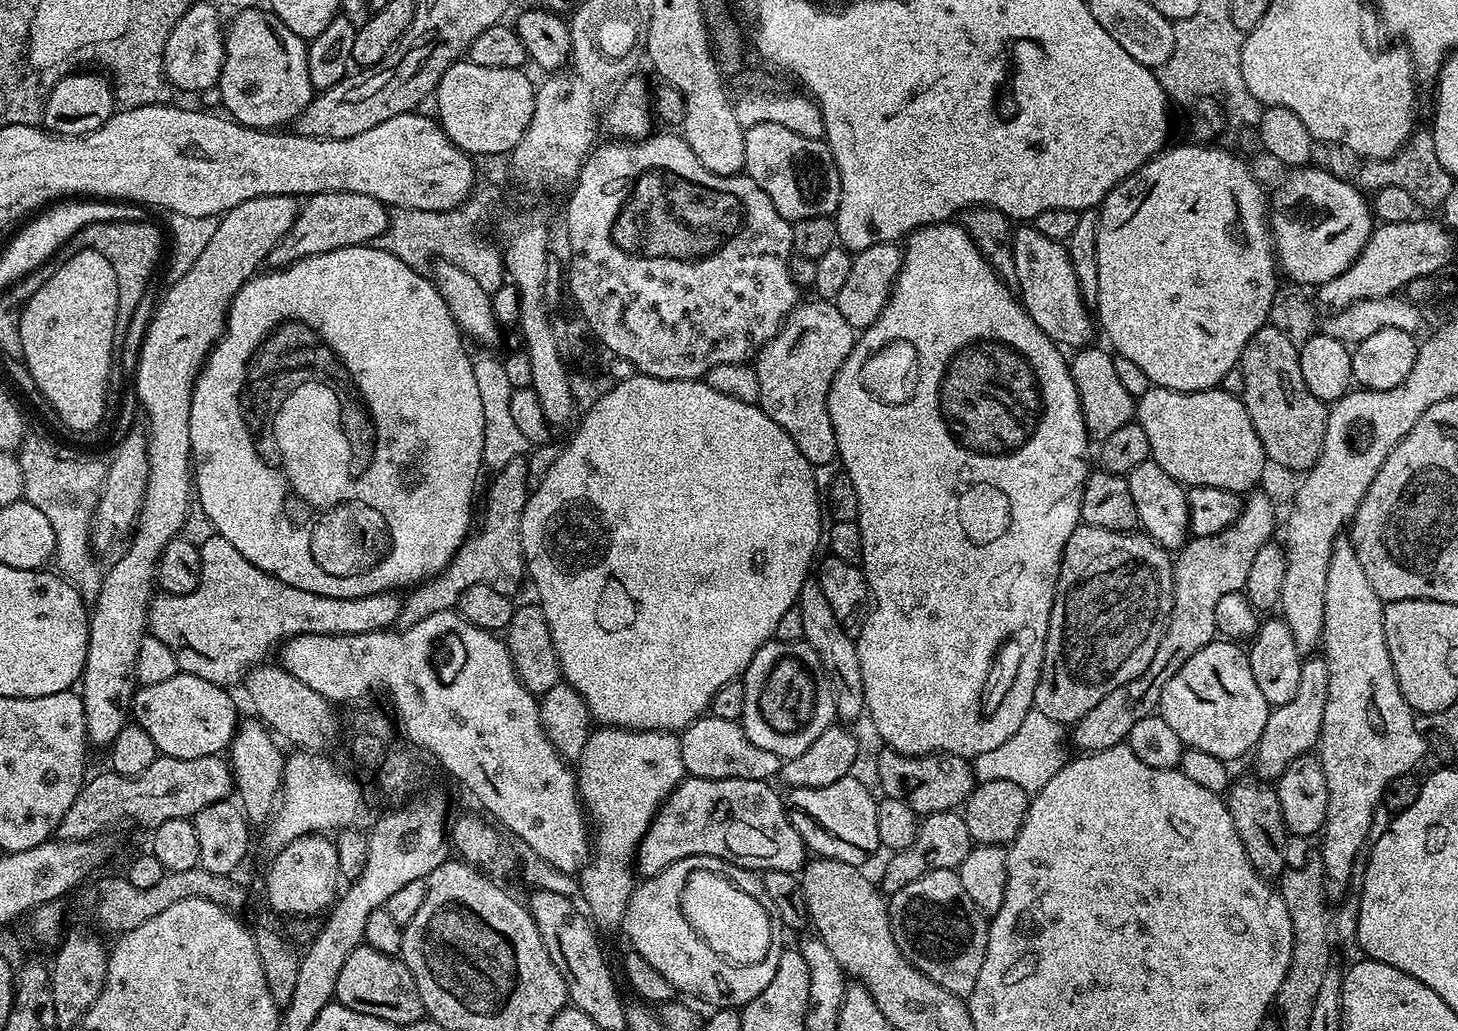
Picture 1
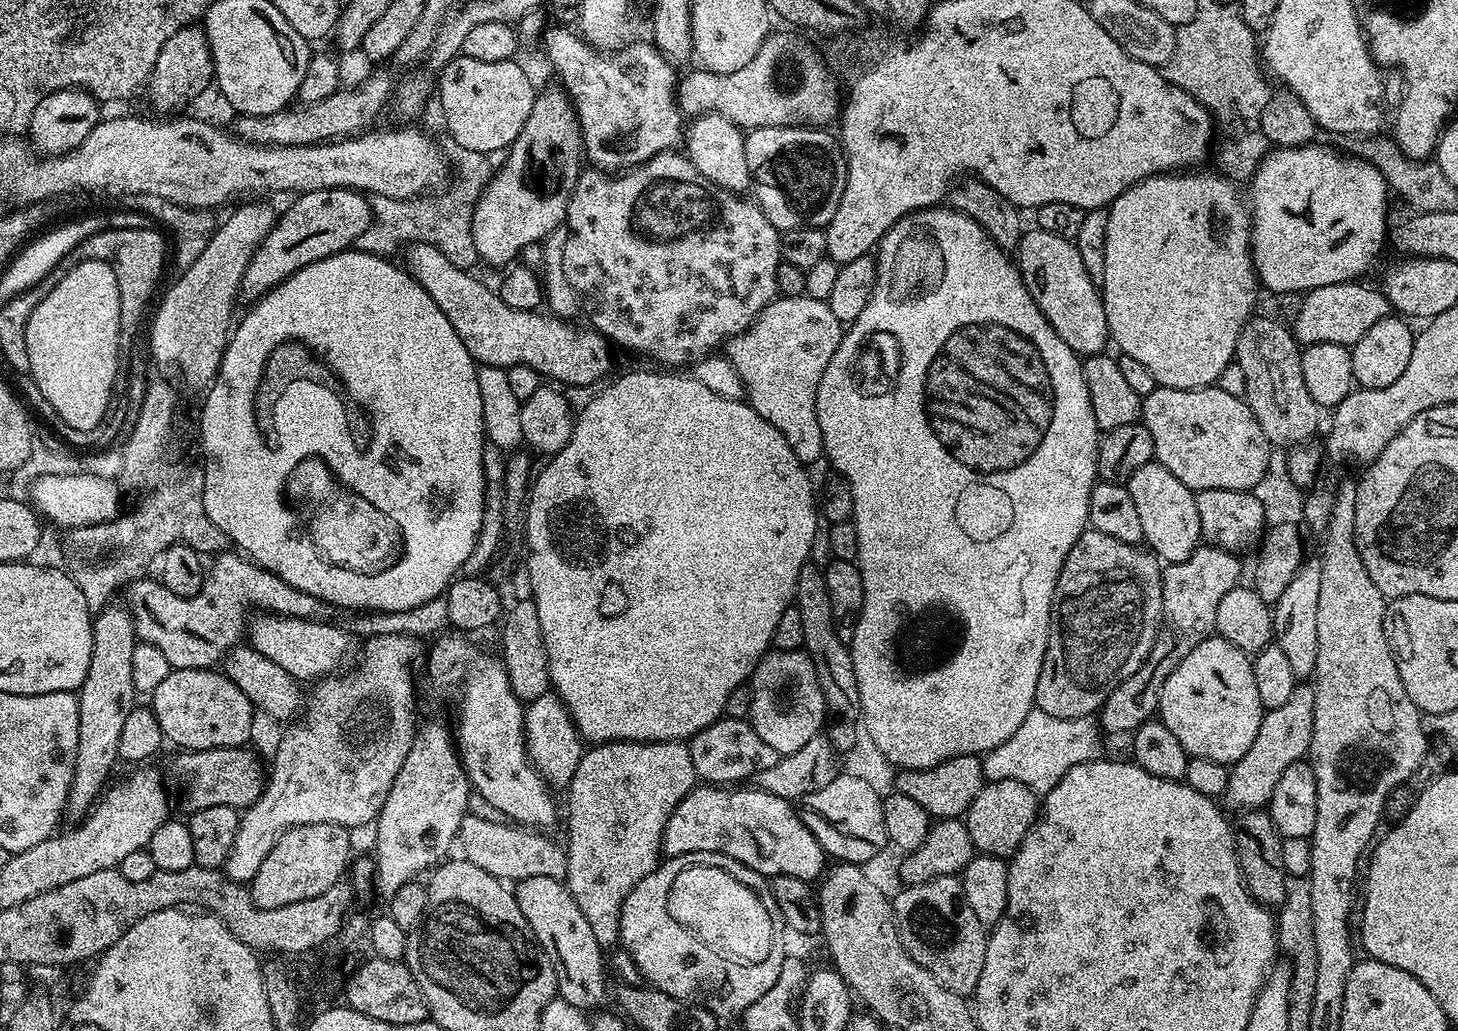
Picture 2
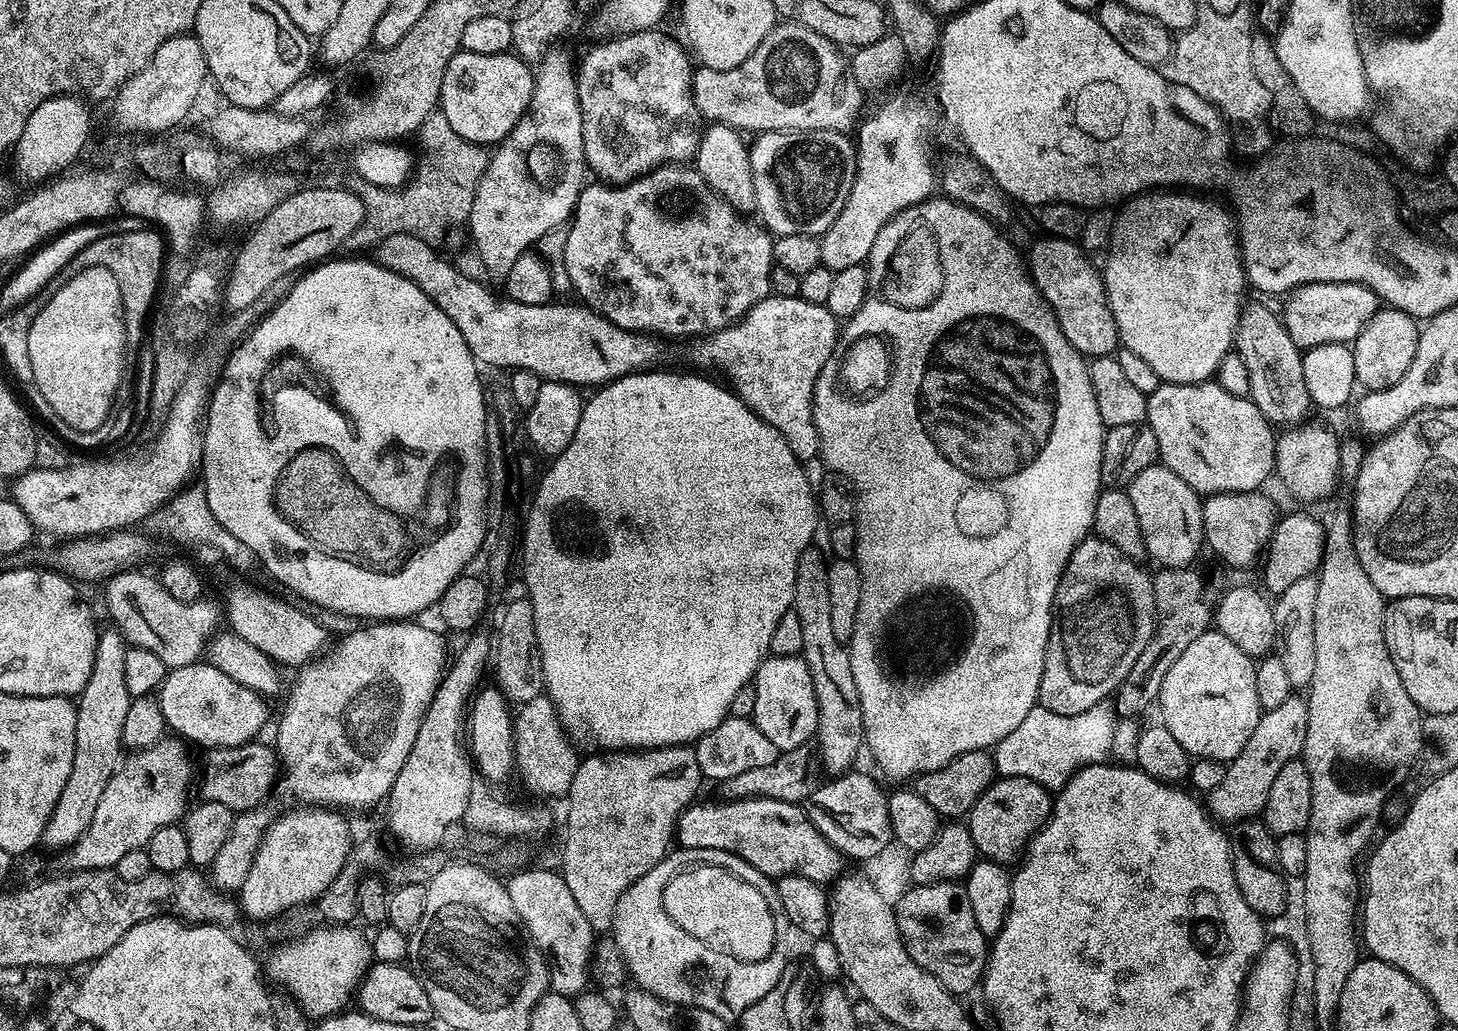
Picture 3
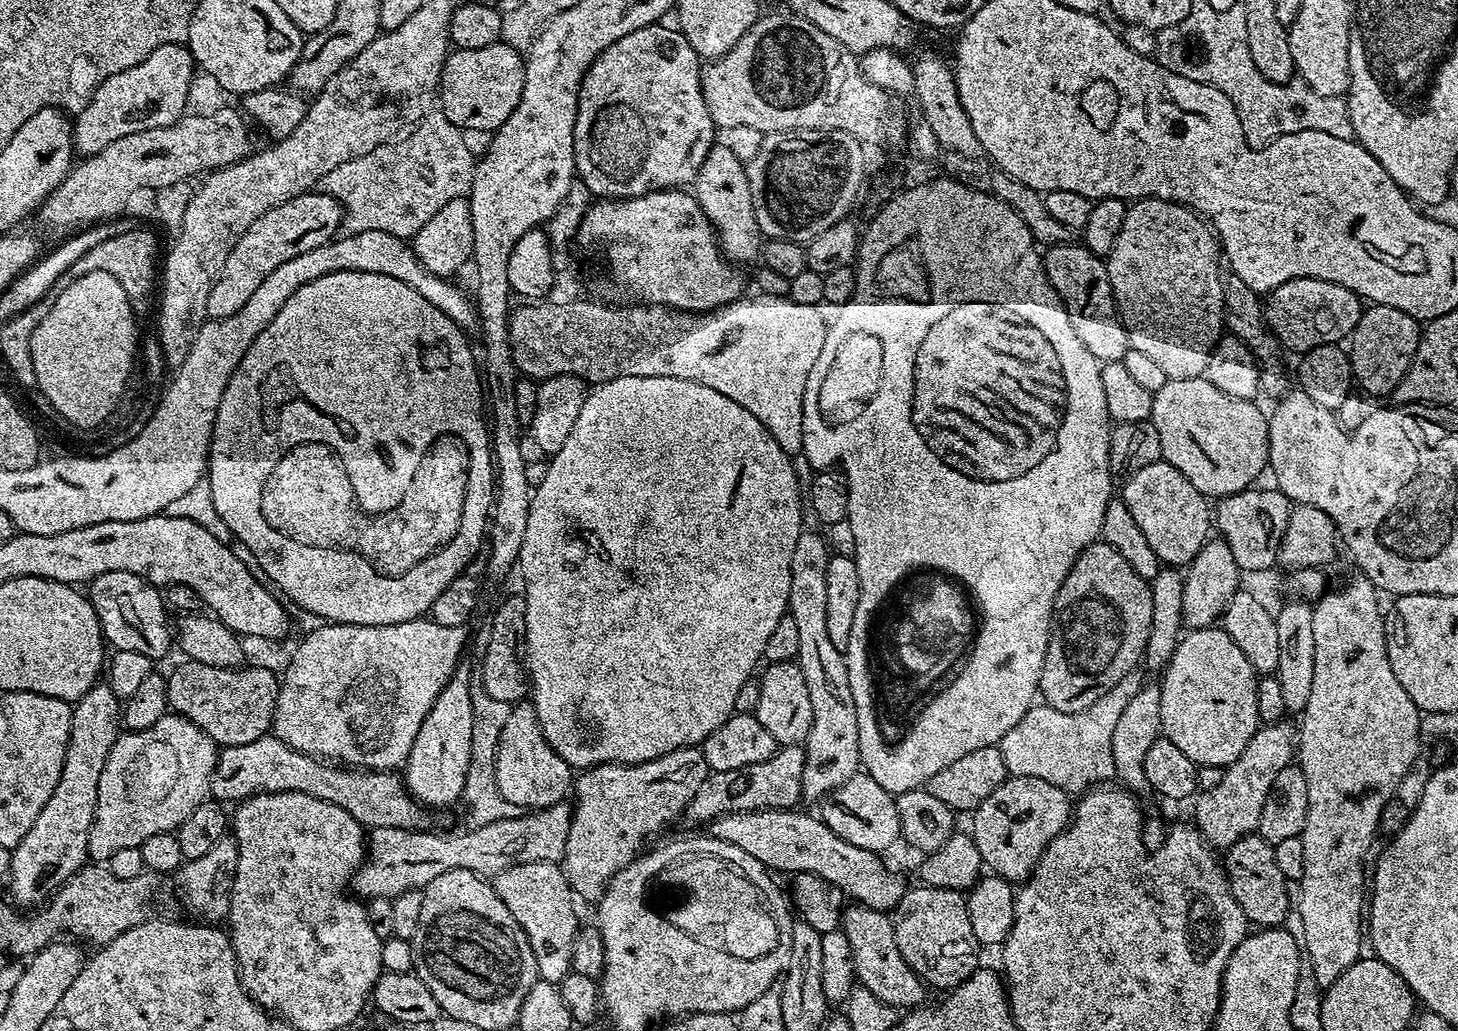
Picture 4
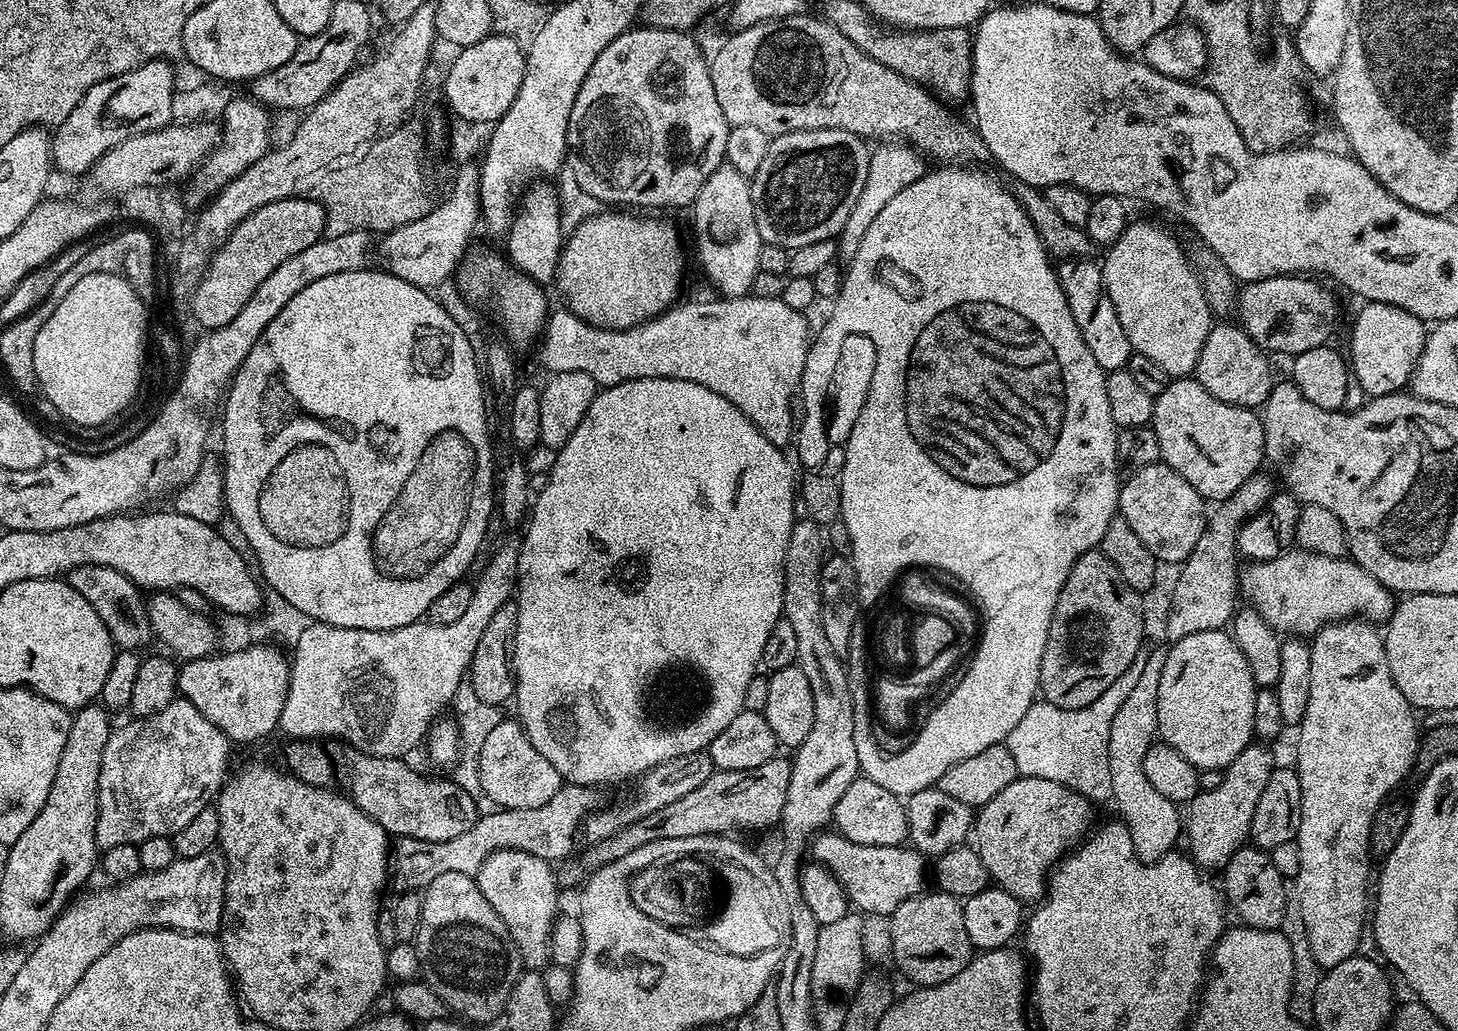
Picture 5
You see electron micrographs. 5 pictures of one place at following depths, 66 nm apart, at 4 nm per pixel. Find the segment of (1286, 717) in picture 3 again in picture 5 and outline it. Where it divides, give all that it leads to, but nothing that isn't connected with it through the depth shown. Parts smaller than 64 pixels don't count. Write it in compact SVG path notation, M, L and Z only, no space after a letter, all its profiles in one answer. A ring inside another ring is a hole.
M1260 742L1249 744L1242 750L1242 754L1238 754L1238 758L1234 758L1234 762L1230 762L1224 769L1222 783L1216 789L1201 790L1197 792L1193 800L1188 801L1186 805L1186 840L1188 836L1188 844L1192 847L1190 855L1201 869L1223 869L1224 865L1228 863L1228 859L1249 839L1248 831L1252 825L1254 810L1258 807L1258 798L1262 798L1262 790L1266 790L1266 782L1270 782L1270 774L1274 767L1271 754L1263 747L1267 748Z

